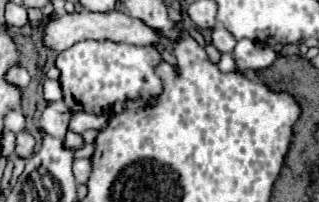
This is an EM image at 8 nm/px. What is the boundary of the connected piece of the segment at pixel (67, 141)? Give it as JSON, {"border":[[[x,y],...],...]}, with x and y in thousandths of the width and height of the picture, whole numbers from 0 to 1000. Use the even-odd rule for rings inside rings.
{"border":[[[213,644],[207,673],[201,673],[201,733],[213,733],[213,743],[245,743],[245,733],[257,733],[257,723],[263,723],[257,673],[238,663],[238,653],[226,653],[226,644]]]}

